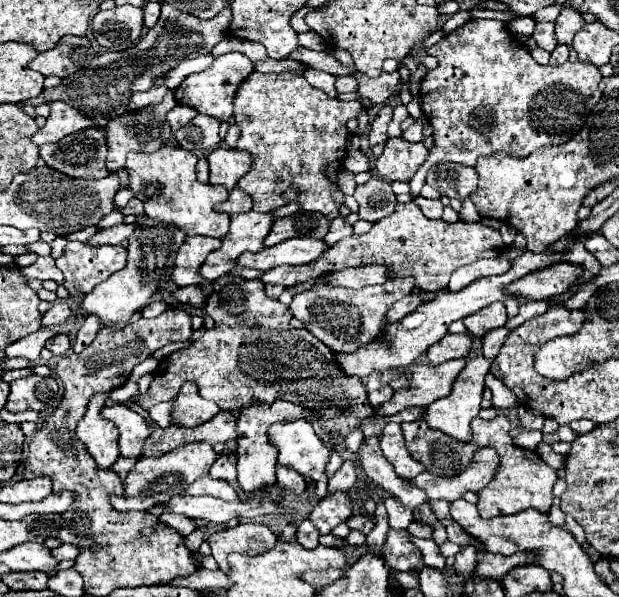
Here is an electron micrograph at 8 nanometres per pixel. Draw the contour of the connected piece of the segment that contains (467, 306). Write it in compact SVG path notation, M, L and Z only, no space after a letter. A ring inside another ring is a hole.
M548 246L544 252L530 252L530 250L524 250L510 266L510 270L506 274L500 274L500 276L488 276L488 278L478 278L476 282L468 284L466 288L458 290L458 292L452 292L452 290L442 290L438 292L438 296L422 306L418 306L414 312L410 312L408 316L404 316L402 320L394 322L394 324L388 324L388 336L390 336L390 344L384 340L384 342L372 342L372 346L364 346L360 350L356 350L354 354L336 354L336 360L340 362L340 366L344 366L344 370L348 370L348 374L356 374L360 378L372 374L374 370L386 370L386 368L396 368L396 366L410 366L420 354L424 354L432 344L440 342L446 332L448 332L448 326L456 320L462 320L474 312L478 312L480 308L492 304L492 302L506 302L510 298L516 298L514 294L508 292L508 286L520 278L524 278L526 274L532 274L536 270L544 270L556 262L562 262L564 260L564 254L566 250L562 252L554 252L552 246Z

